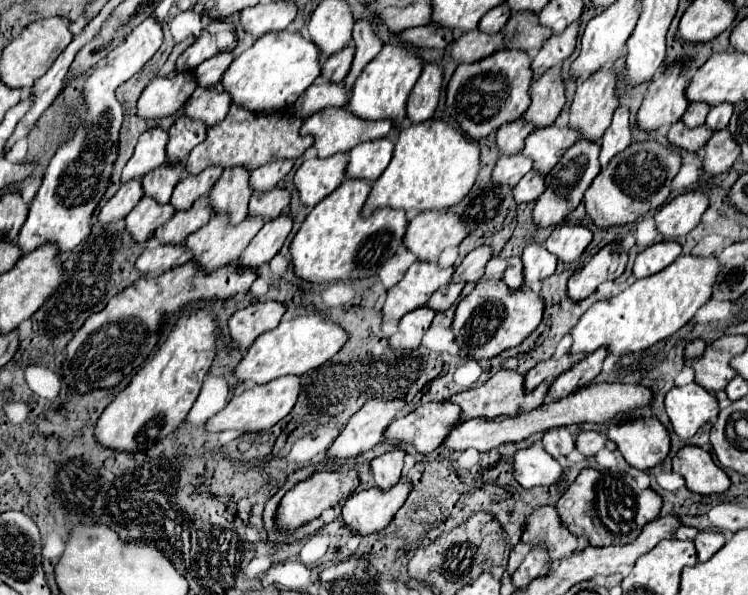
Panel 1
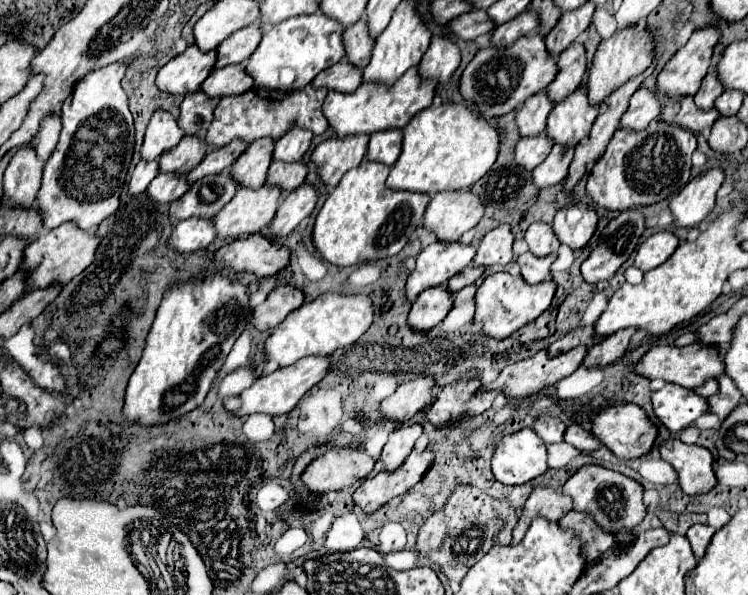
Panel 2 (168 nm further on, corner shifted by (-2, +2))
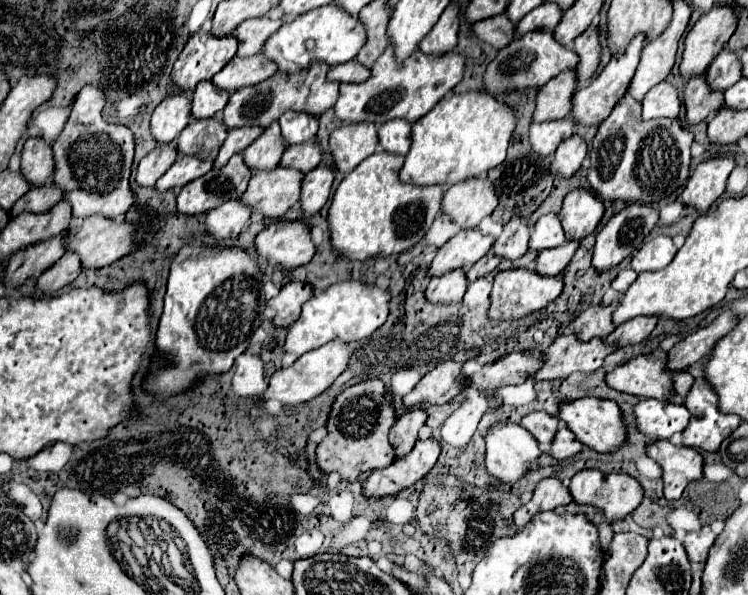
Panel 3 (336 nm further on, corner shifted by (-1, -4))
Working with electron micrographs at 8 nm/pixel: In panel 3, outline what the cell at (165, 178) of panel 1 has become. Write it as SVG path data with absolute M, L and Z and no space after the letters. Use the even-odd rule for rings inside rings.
M216 117L206 121L192 119L180 133L176 147L180 155L198 155L202 159L216 159L228 131Z

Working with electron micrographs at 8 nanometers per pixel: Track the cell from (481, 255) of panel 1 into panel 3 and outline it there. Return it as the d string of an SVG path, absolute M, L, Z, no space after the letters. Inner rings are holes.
M512 217L506 225L502 235L494 243L494 255L502 259L518 259L528 251L530 241L530 225L524 217Z

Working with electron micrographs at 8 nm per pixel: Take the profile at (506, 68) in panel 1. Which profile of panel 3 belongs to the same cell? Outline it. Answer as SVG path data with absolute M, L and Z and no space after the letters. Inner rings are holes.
M532 31L522 35L518 41L512 41L508 47L500 49L498 57L488 65L488 71L484 75L484 89L498 97L500 93L506 93L510 89L542 87L558 73L576 69L576 65L578 65L578 55L566 49L564 45L560 45L554 39L552 31Z

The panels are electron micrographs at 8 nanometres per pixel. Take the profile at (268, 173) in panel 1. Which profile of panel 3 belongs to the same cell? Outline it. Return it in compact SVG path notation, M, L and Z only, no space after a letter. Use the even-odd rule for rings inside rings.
M286 111L278 121L282 127L282 137L286 145L314 141L314 135L318 131L318 117L310 117L310 113Z

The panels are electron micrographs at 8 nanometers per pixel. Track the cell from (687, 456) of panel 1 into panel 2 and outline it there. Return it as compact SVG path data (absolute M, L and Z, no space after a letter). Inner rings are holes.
M669 439L661 445L661 457L679 473L679 487L687 495L707 493L717 485L709 449Z

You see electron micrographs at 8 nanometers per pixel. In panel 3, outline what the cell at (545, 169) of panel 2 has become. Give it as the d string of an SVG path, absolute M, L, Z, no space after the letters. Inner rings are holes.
M572 135L558 145L558 149L554 153L552 169L560 177L570 177L580 169L586 155L588 155L586 141L580 135Z

